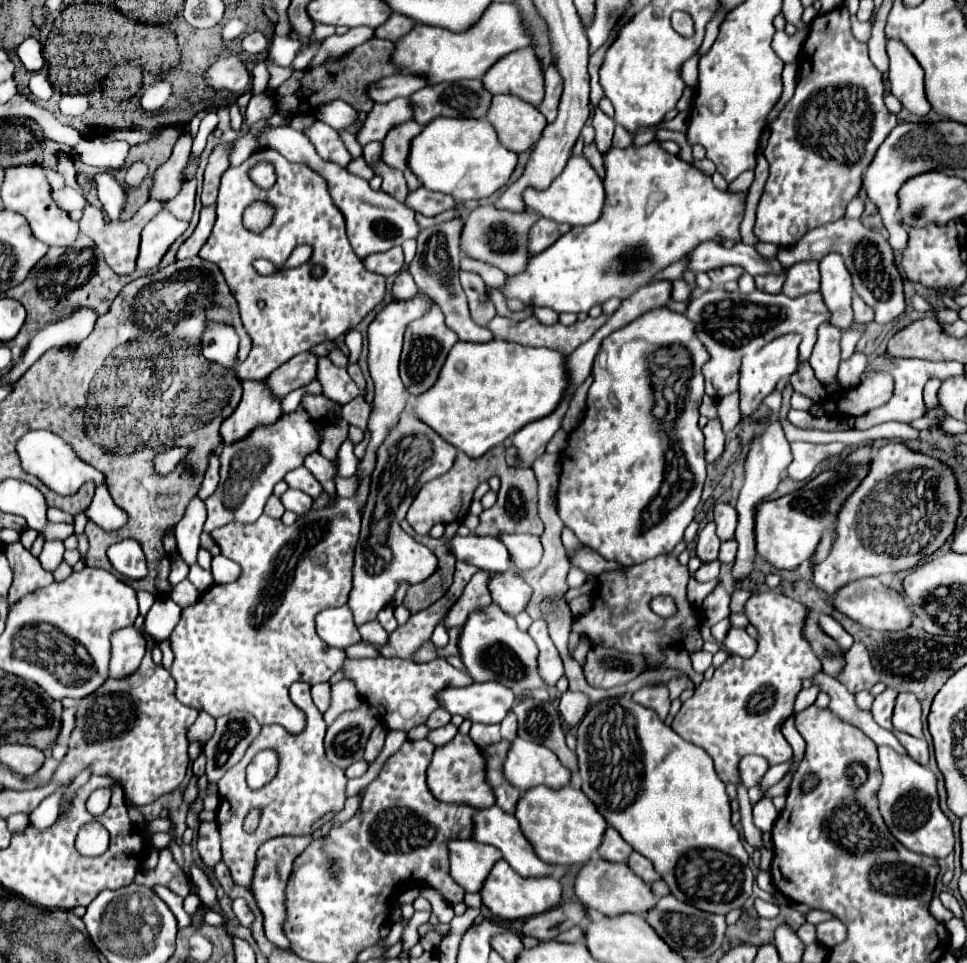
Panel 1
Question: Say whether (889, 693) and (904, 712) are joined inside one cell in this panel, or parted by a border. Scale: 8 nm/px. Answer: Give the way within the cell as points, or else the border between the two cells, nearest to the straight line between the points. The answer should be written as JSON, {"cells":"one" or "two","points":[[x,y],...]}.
{"cells":"two","points":[[893,731],[893,711],[895,708],[895,701],[897,700],[899,693]]}

